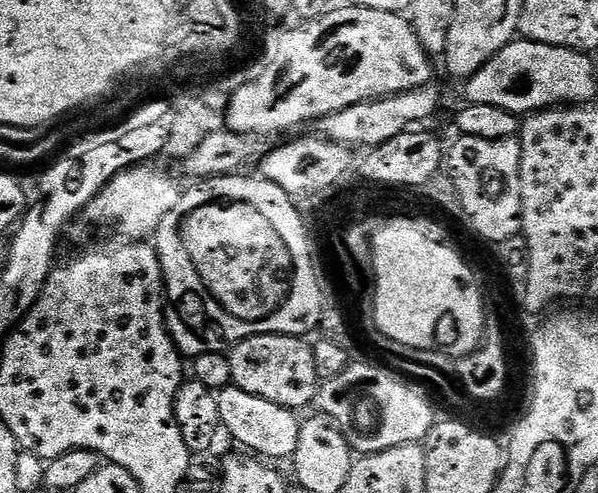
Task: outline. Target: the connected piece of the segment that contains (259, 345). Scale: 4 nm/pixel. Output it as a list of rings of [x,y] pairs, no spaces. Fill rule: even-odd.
[[[257,335],[235,343],[229,348],[232,365],[232,384],[252,393],[252,397],[264,397],[276,405],[291,409],[306,407],[318,397],[320,380],[316,373],[314,348],[305,338],[297,335]]]

